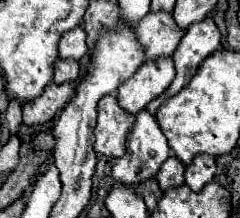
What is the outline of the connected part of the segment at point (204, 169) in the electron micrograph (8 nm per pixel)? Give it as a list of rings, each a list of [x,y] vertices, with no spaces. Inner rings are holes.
[[[198,154],[196,160],[190,166],[186,166],[184,178],[186,178],[186,184],[194,192],[200,192],[200,188],[204,188],[204,184],[212,182],[214,174],[216,174],[216,162],[214,162],[214,158],[208,156],[208,154]]]

